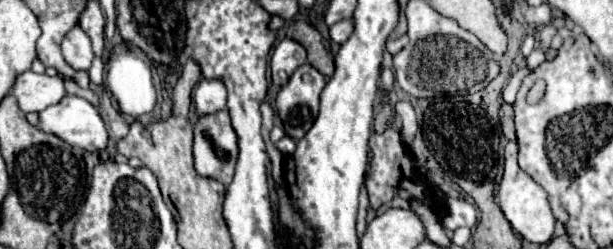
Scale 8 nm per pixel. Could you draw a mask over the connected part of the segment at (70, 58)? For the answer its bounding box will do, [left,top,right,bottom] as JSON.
[61,26,91,70]

